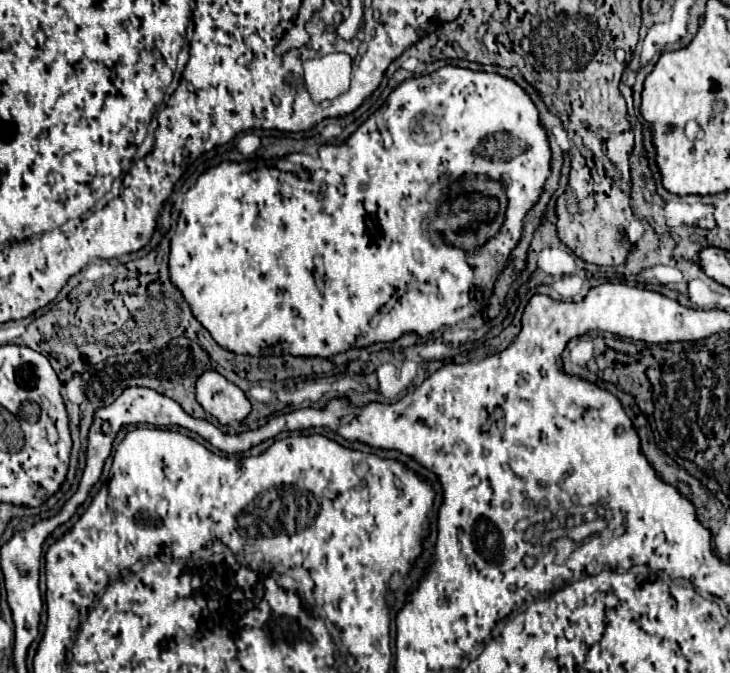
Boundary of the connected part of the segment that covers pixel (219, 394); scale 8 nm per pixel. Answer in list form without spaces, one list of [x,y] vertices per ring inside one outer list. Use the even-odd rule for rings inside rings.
[[[208,370],[198,376],[196,400],[222,424],[240,422],[250,414],[250,402],[246,394],[214,370]]]

